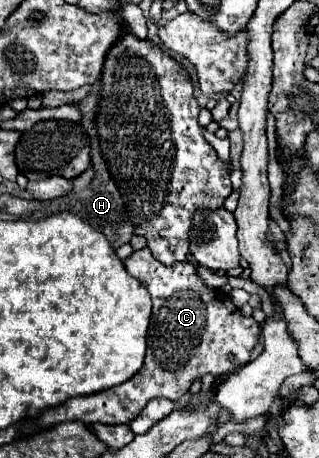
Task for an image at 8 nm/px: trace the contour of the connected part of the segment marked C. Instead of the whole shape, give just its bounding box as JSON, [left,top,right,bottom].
[20,248,260,436]

